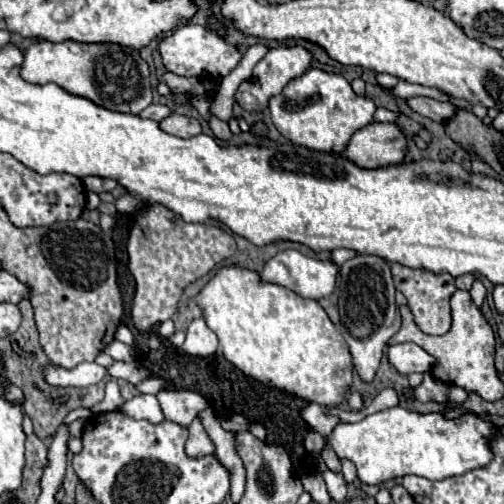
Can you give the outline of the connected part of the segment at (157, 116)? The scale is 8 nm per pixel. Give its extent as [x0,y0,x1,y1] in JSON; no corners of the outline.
[139,103,171,121]

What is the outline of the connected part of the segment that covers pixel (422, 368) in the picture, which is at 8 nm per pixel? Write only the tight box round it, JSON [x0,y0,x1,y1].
[387,343,433,375]

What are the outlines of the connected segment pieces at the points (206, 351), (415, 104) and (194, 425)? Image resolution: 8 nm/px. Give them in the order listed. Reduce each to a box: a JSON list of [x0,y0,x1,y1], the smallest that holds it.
[[183,317,219,357],[405,97,455,121],[185,417,215,457]]

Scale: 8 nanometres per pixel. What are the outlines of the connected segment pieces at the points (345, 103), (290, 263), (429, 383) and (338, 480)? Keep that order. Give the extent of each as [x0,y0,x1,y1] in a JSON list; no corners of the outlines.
[[269,69,375,153],[261,249,339,299],[413,373,449,401],[323,471,347,503]]

